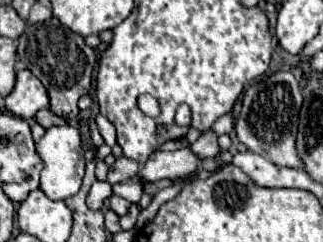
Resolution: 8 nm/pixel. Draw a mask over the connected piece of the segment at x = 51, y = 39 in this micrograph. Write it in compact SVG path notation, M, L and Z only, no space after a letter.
M56 17L44 23L30 23L18 39L18 59L42 81L50 95L50 109L64 119L76 119L78 99L92 87L96 53L86 45L82 35L68 31Z

